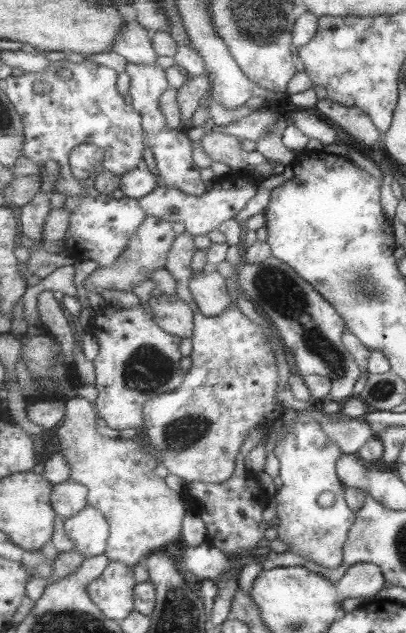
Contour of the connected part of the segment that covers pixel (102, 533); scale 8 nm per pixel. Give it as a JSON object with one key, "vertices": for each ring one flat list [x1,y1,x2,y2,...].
{"vertices":[[89,505,80,514,65,521,65,531,68,537,75,542,76,552,82,553,85,559,106,554,111,538,111,525,102,510]]}

